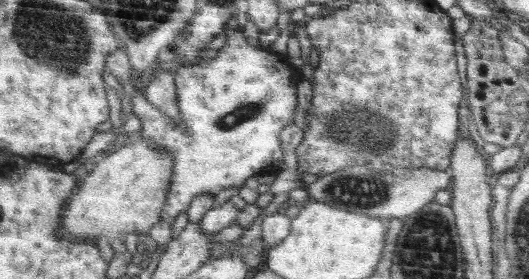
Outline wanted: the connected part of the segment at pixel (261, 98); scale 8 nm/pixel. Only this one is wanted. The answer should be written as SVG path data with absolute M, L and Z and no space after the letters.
M241 29L227 32L227 40L221 49L177 69L174 79L181 123L173 123L173 119L169 119L160 108L149 103L144 95L142 82L136 85L130 114L135 114L139 119L143 139L154 141L158 149L174 156L173 185L161 211L160 224L175 223L181 214L187 212L193 198L200 197L201 194L216 195L231 186L244 186L243 181L259 171L267 173L267 169L281 169L284 149L279 135L285 127L294 123L293 115L297 109L295 85L302 80L300 68L295 69L289 59L288 55L267 53L267 49L251 46Z

